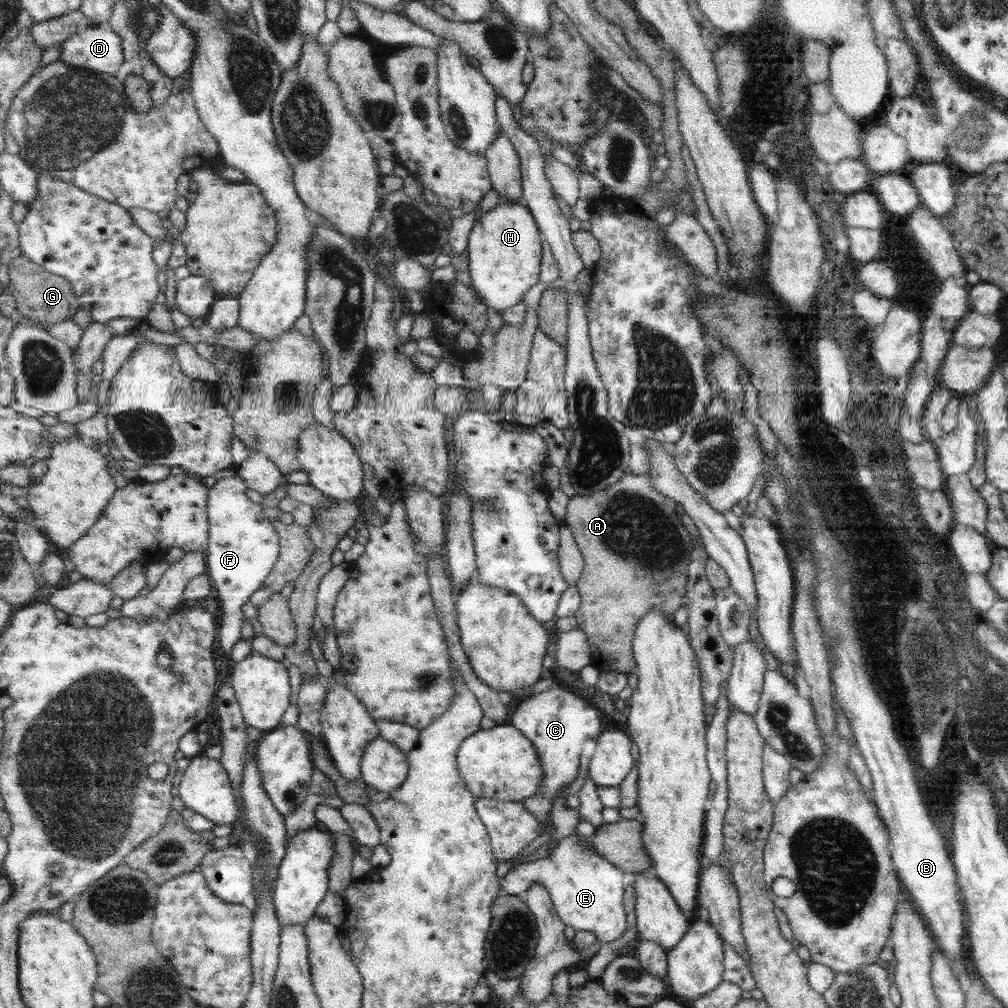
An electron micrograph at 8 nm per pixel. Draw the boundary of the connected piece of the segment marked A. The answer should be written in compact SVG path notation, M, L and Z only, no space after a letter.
M628 472L605 490L571 497L565 524L584 556L584 571L576 584L582 603L574 616L578 620L578 628L586 633L591 643L595 666L600 671L620 670L626 675L636 672L638 664L634 659L634 636L637 626L655 608L662 610L666 618L673 621L688 591L694 542L677 513L677 502L655 490L651 475Z

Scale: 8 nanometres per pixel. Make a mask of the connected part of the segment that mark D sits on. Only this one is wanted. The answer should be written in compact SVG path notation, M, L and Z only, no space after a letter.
M89 26L62 42L60 61L115 76L123 64L123 40L106 26Z

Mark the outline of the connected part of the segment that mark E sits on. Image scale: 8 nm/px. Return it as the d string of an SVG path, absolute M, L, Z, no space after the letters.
M578 834L557 844L551 857L541 856L517 864L501 881L504 893L524 896L531 886L541 884L548 889L557 914L567 925L579 930L594 932L601 943L619 940L627 930L627 912L623 906L623 894L629 876L610 860L599 855L595 847Z

